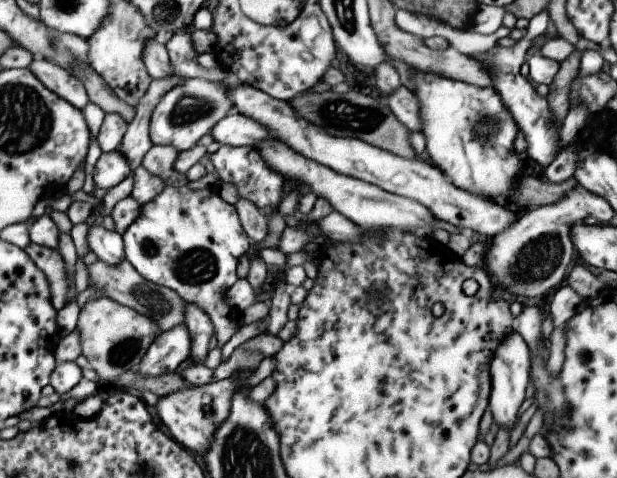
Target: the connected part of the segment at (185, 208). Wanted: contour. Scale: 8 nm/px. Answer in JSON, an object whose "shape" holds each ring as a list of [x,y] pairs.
{"shape":[[[166,183],[163,190],[151,200],[140,206],[137,218],[121,234],[124,258],[133,266],[135,272],[150,283],[173,290],[184,302],[197,304],[206,312],[214,330],[216,346],[220,348],[237,332],[235,311],[227,306],[225,292],[237,280],[237,258],[249,248],[248,236],[243,232],[233,205],[223,201],[215,189],[209,192],[193,190],[183,184],[175,187]]]}

